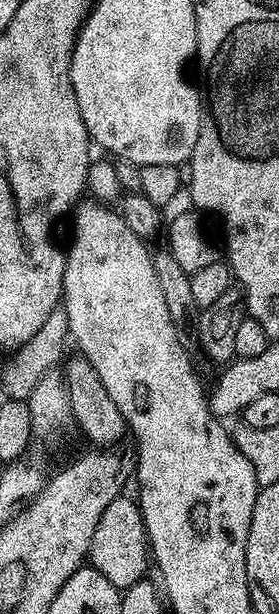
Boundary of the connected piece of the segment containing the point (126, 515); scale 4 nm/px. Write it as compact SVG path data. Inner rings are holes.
M119 495L116 501L112 501L112 505L108 505L108 509L104 509L104 514L96 525L88 556L89 566L104 573L104 577L108 577L108 581L112 581L112 585L119 589L131 587L147 578L146 570L151 570L152 567L152 552L146 537L142 508L138 506L137 498L130 496L129 499L128 495Z

